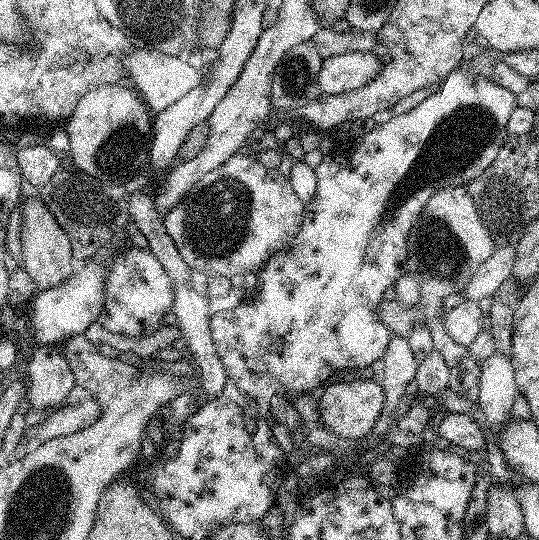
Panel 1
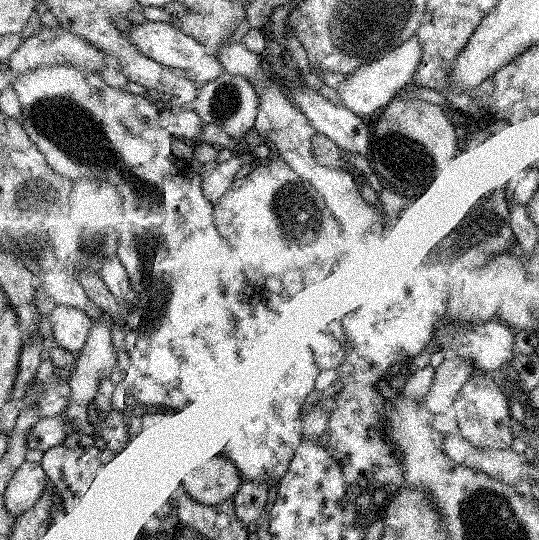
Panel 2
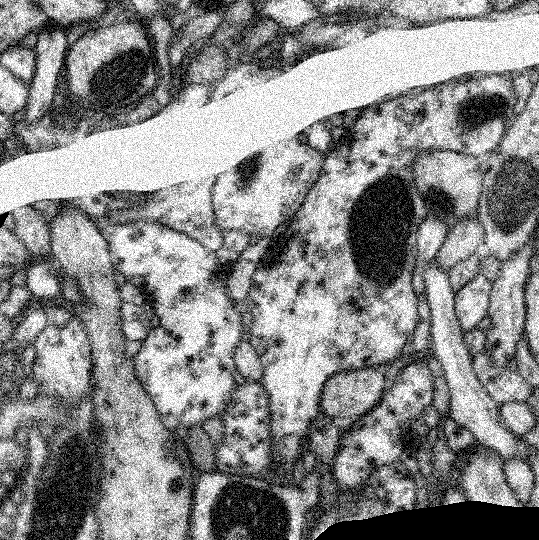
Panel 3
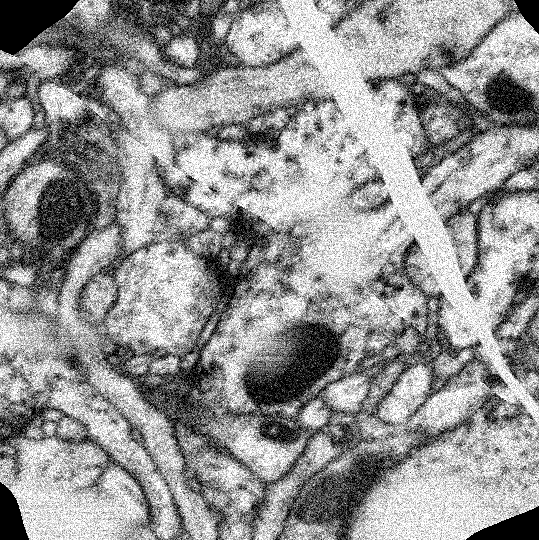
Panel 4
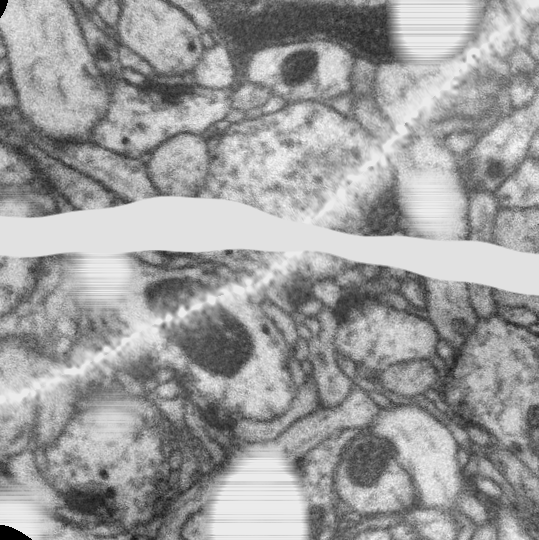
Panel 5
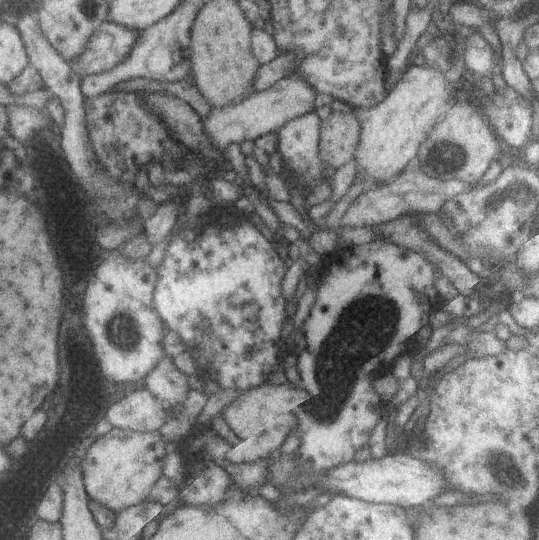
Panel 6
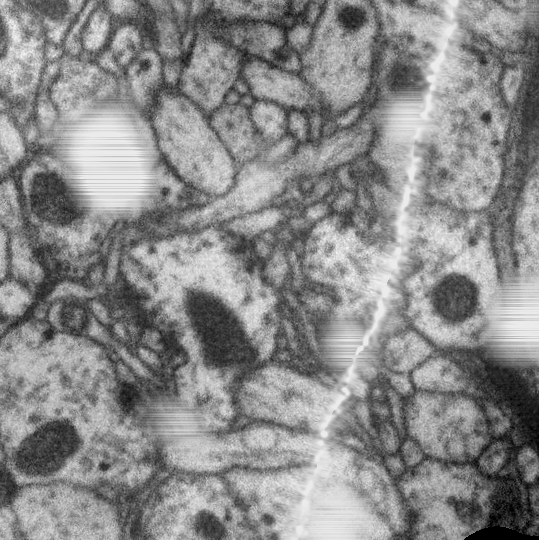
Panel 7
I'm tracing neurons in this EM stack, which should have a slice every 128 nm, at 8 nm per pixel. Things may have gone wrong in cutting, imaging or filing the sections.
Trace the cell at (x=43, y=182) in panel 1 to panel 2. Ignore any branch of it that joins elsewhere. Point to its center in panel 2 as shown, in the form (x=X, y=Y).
(x=522, y=182)

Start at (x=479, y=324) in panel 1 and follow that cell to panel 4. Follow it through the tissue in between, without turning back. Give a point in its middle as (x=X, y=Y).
(x=406, y=398)

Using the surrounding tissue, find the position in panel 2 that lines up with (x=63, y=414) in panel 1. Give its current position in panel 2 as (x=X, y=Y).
(x=467, y=440)

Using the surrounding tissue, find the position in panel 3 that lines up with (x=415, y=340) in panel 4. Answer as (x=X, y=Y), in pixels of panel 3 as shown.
(x=425, y=345)

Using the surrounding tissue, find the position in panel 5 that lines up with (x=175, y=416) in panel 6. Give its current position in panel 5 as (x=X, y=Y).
(x=199, y=103)

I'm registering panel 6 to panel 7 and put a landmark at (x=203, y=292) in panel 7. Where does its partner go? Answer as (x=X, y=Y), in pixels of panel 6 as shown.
(x=370, y=302)

